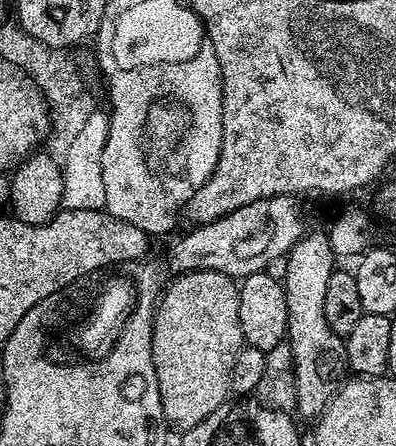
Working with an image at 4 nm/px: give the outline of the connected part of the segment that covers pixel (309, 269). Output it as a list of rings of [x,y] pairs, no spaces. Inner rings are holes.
[[[307,232],[286,254],[285,265],[284,284],[288,303],[286,341],[294,360],[296,413],[299,418],[317,419],[348,377],[346,342],[336,335],[336,331],[332,331],[332,327],[328,327],[328,319],[324,319],[324,295],[328,292],[328,279],[332,279],[336,268],[329,236],[325,232]]]

